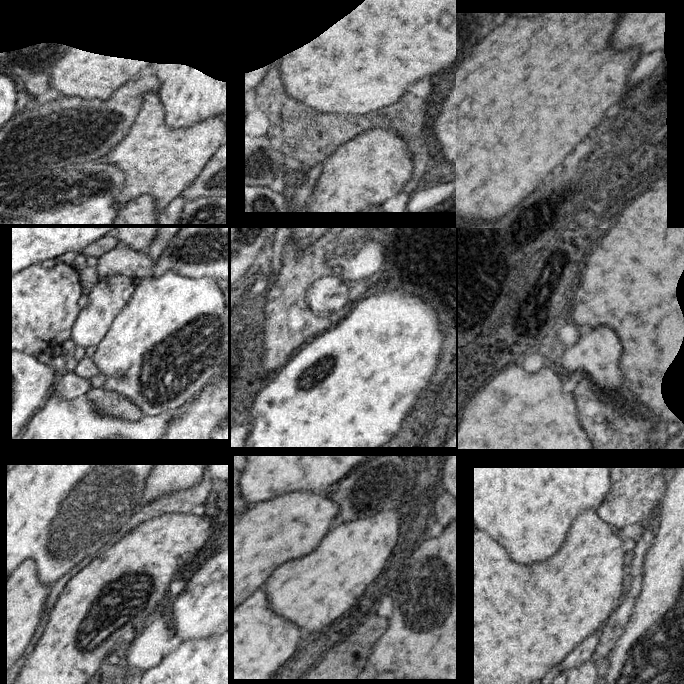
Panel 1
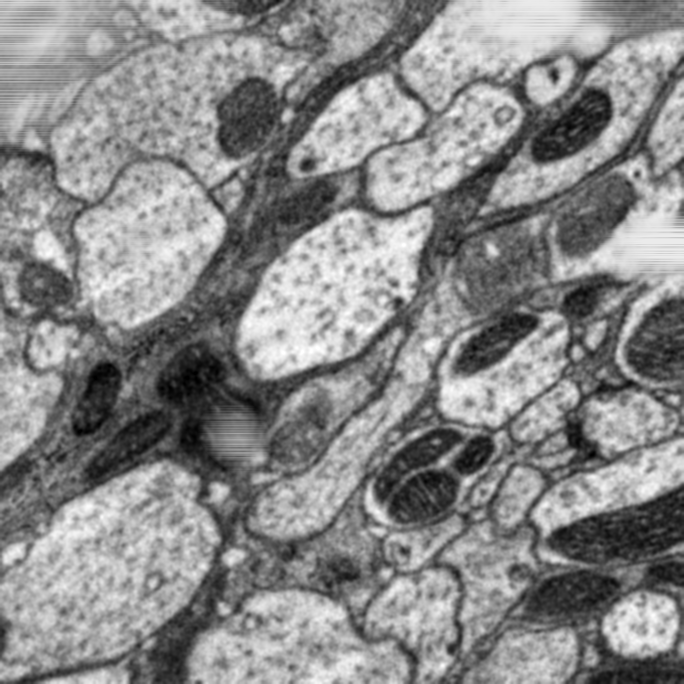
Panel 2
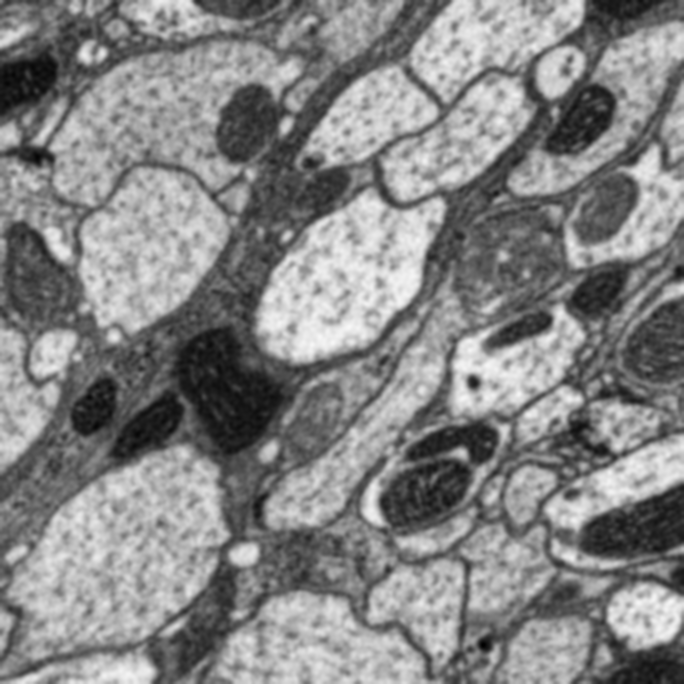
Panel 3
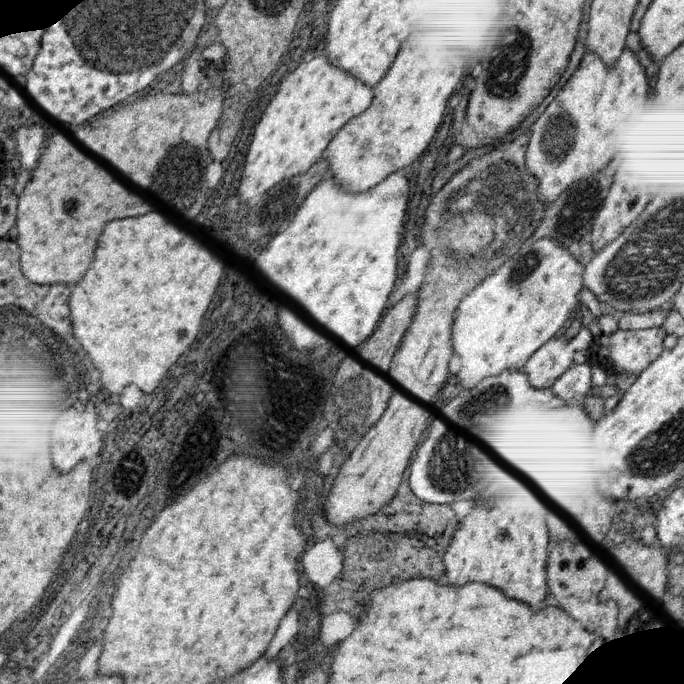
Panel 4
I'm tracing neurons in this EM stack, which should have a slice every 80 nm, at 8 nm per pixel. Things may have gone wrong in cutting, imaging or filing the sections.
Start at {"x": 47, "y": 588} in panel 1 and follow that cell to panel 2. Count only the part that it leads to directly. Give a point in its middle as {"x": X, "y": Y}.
{"x": 683, "y": 114}

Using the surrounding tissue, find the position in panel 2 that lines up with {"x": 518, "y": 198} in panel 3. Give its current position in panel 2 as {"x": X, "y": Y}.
{"x": 518, "y": 198}

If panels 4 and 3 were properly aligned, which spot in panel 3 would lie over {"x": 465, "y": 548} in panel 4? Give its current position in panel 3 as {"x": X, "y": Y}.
{"x": 393, "y": 580}

